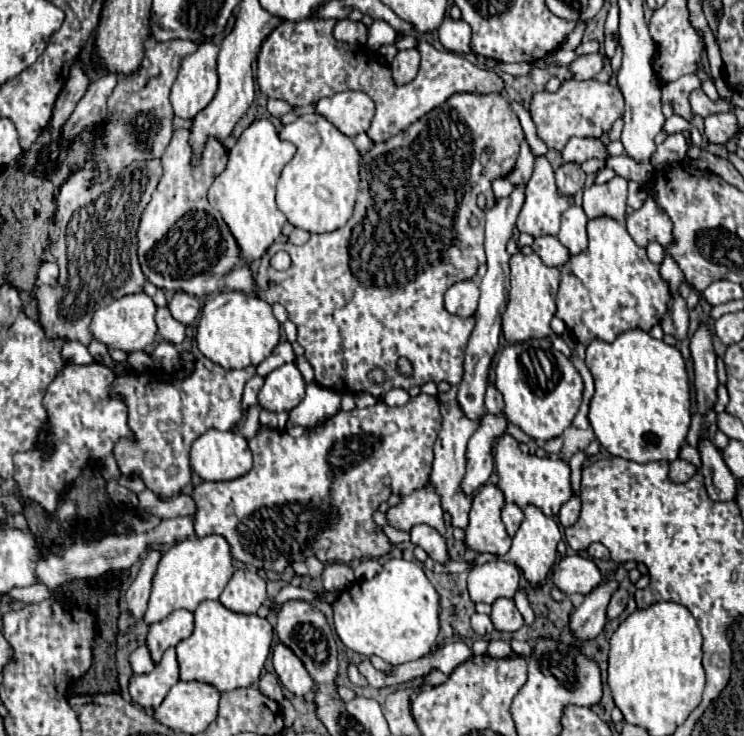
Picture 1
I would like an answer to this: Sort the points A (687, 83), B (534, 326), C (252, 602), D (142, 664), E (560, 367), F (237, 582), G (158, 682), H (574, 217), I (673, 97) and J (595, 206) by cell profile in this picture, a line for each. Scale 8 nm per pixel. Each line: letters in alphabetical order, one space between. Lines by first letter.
A I
B
C F
D
E
G
H
J

